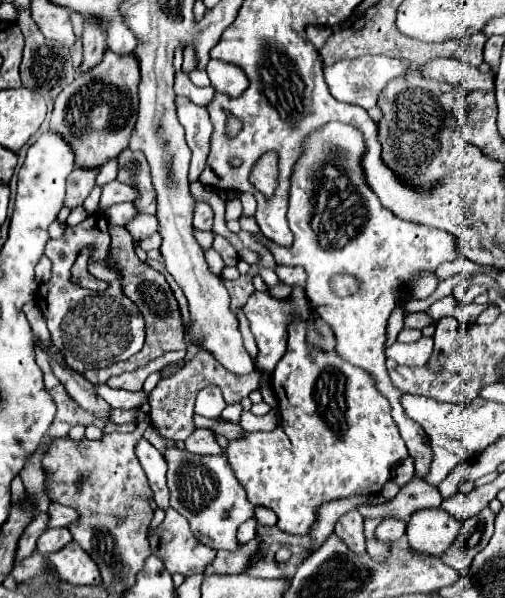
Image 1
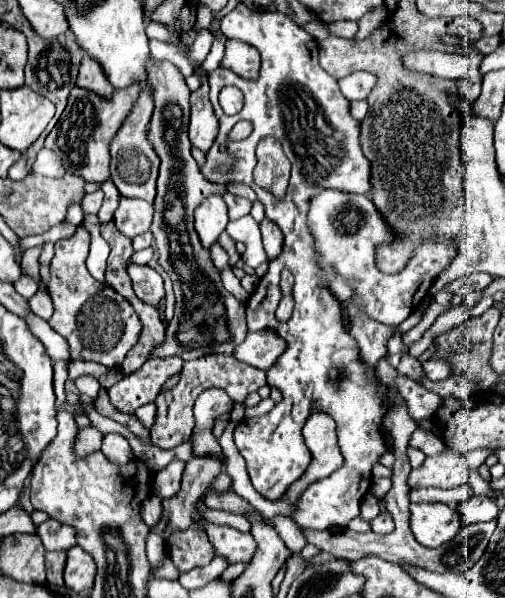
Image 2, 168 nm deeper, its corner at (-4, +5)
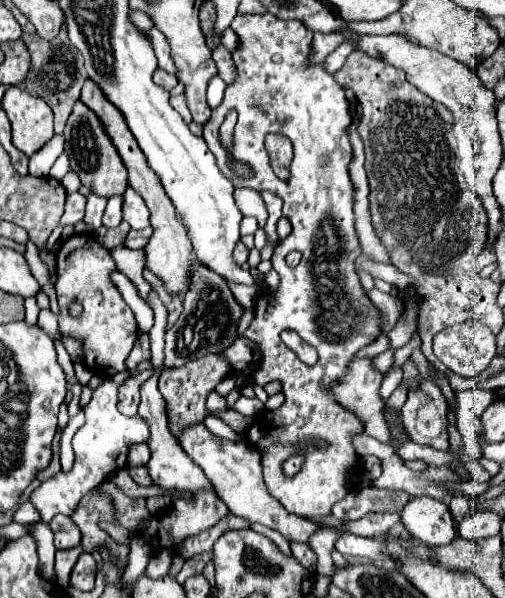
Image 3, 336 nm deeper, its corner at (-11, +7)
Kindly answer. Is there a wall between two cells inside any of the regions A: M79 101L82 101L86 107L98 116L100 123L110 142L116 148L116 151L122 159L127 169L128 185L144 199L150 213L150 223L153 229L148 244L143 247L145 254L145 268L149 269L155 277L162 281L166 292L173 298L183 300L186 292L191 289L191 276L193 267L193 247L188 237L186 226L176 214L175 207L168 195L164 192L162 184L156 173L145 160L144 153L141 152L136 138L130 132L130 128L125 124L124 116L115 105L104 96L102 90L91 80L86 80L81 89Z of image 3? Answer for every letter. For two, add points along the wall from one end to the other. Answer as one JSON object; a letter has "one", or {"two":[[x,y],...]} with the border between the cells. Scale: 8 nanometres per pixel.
{"A":"one"}

